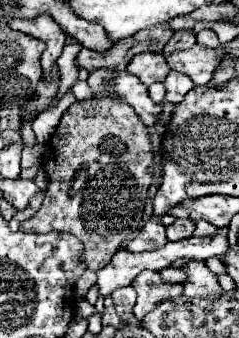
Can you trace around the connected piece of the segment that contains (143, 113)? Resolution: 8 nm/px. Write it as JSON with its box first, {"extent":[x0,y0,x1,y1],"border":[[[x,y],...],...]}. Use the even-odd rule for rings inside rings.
{"extent":[87,70,163,126],"border":[[[95,70],[89,74],[87,84],[95,92],[93,98],[121,98],[129,102],[147,126],[153,126],[163,112],[163,104],[155,104],[149,98],[147,86],[129,72]]]}

